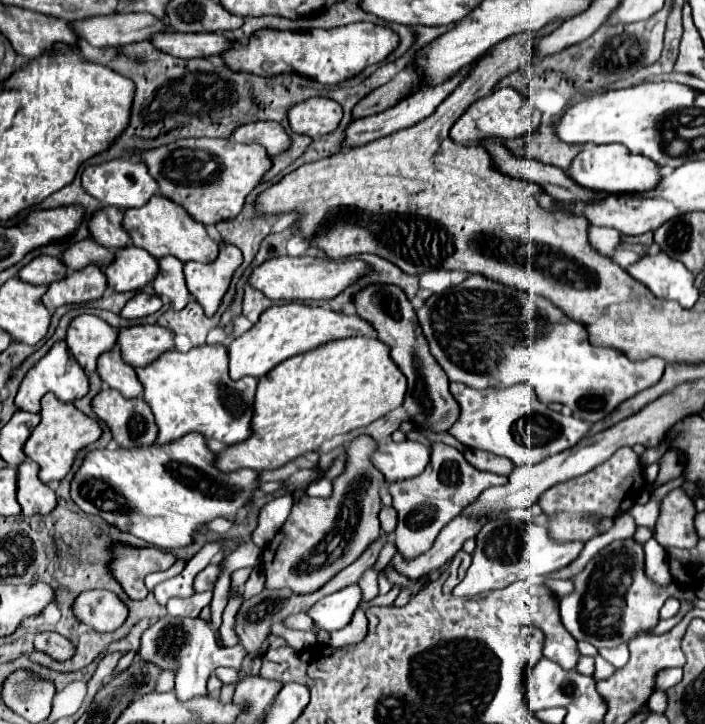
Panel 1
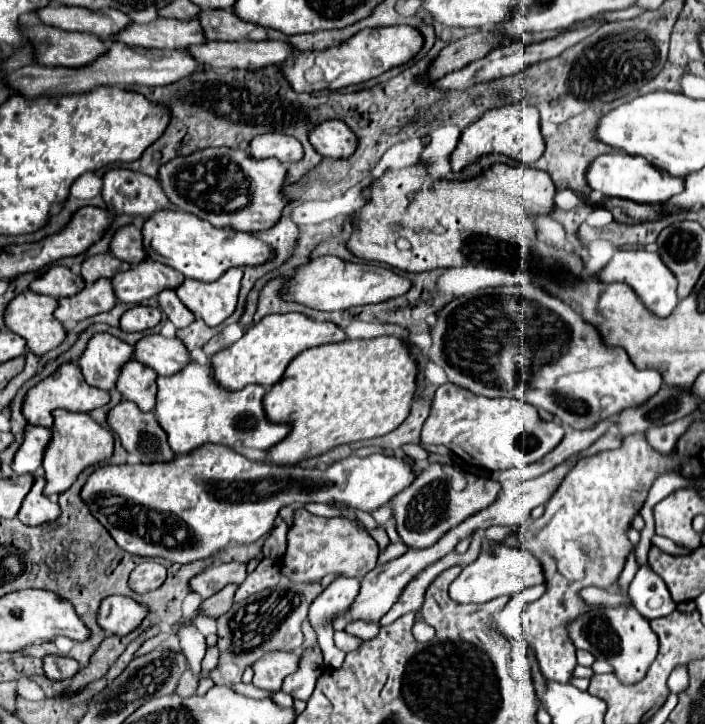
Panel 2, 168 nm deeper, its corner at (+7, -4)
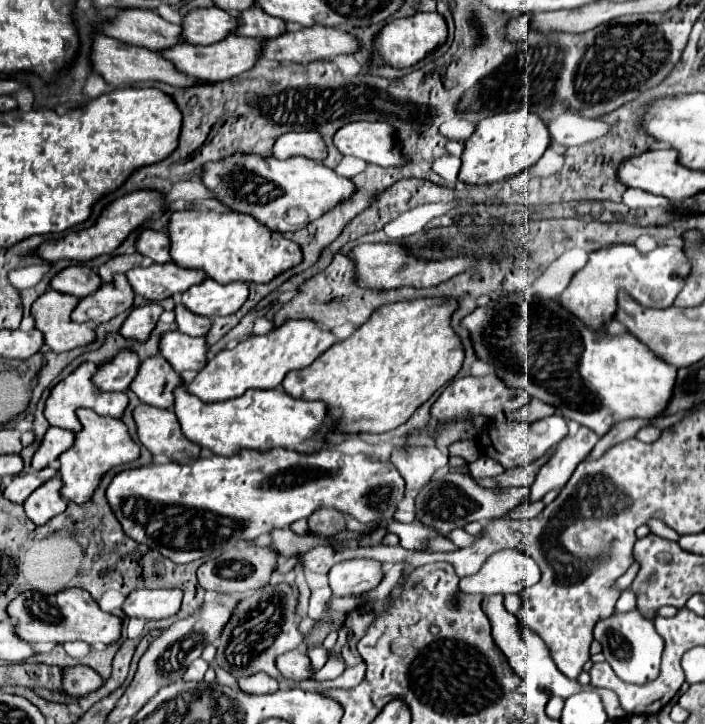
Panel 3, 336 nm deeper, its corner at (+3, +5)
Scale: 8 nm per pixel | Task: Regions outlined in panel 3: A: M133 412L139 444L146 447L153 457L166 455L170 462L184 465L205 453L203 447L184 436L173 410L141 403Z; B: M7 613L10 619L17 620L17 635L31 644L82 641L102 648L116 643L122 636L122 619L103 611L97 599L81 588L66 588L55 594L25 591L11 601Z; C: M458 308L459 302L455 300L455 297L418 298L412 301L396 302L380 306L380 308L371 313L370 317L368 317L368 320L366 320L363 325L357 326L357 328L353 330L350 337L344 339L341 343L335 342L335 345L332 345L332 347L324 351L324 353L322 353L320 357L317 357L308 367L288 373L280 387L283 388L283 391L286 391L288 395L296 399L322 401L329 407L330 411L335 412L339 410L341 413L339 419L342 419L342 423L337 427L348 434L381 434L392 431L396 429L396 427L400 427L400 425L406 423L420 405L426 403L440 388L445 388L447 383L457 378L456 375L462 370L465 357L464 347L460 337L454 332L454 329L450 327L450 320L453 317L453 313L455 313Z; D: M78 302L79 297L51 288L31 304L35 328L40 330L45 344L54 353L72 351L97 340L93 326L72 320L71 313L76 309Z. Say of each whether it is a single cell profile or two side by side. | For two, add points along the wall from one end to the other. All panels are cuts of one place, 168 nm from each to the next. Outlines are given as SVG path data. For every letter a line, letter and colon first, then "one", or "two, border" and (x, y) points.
A: one
B: one
C: one
D: one

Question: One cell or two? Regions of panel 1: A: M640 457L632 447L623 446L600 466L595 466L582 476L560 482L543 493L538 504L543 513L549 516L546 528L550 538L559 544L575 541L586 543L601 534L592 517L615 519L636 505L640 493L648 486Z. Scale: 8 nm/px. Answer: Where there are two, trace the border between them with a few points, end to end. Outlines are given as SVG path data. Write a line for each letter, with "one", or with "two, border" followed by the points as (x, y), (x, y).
A: one

